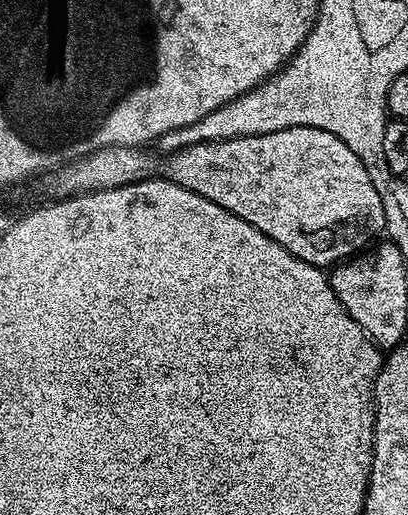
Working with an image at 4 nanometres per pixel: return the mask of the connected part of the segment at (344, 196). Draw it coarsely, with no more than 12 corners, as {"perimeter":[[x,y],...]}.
{"perimeter":[[317,127],[114,145],[60,198],[160,177],[334,267],[384,232],[381,195]]}

